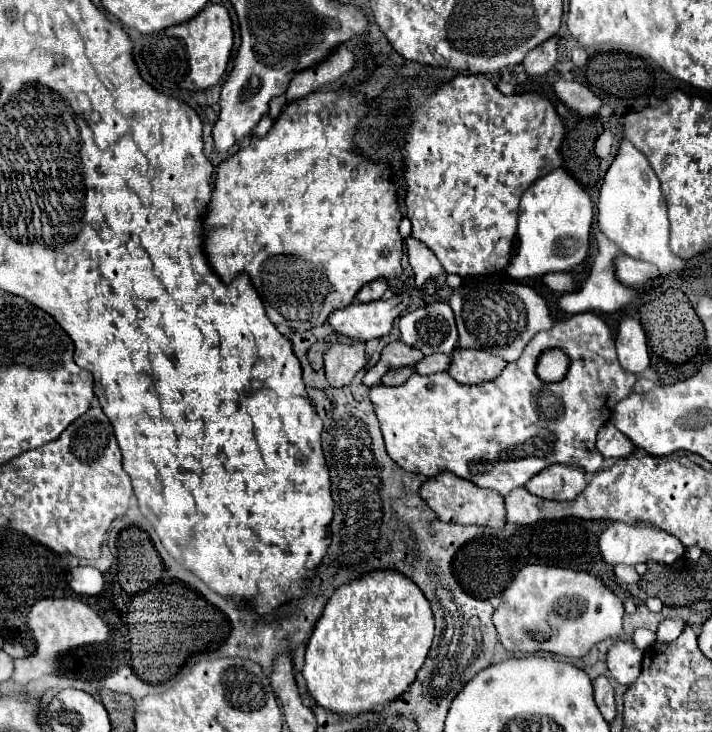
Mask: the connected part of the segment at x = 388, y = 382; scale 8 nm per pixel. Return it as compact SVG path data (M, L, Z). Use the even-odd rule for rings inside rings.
M393 368L393 370L389 370L389 372L381 378L381 384L385 384L385 386L399 386L399 384L405 382L411 374L413 374L413 368Z

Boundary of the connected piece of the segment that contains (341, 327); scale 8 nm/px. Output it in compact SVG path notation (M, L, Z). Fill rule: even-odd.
M401 294L381 298L369 304L351 304L343 310L333 312L329 316L329 324L337 332L353 340L367 342L389 334L393 328L393 320L407 310L409 302L409 294Z

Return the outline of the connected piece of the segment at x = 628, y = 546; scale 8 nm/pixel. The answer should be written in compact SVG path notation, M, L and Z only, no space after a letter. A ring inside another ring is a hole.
M611 522L609 528L601 534L599 538L599 548L601 556L607 564L641 564L641 562L663 562L663 564L673 564L677 558L685 554L685 546L681 540L677 540L673 534L667 534L655 526L649 526L645 522L639 524L621 524L621 522Z

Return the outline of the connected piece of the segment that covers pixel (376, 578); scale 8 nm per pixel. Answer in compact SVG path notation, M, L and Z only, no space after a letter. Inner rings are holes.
M375 570L373 574L363 574L357 580L349 580L333 592L307 642L305 666L301 670L307 690L319 706L349 716L371 710L375 704L385 704L399 698L423 666L431 648L433 630L435 622L429 600L411 578L405 578L405 574L397 574L397 570Z

